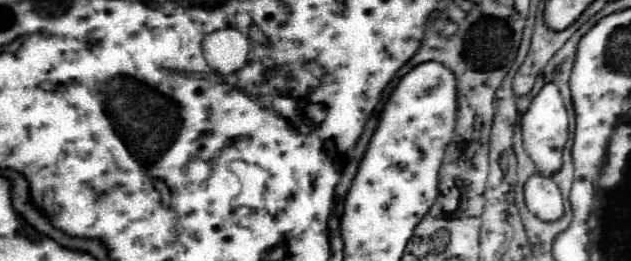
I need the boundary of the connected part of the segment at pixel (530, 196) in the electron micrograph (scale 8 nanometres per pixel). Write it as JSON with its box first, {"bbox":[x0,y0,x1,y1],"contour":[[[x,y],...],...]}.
{"bbox":[525,174,565,220],"contour":[[[533,174],[525,184],[525,202],[531,214],[539,220],[559,220],[565,212],[563,198],[551,178]]]}

